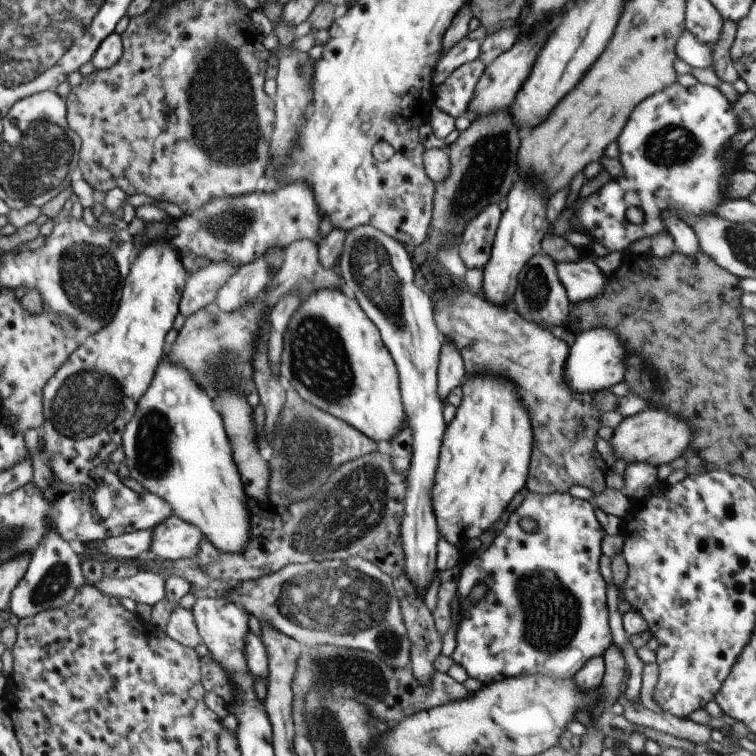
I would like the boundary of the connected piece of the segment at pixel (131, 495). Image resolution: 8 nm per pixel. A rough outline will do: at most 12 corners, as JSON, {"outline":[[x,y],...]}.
{"outline":[[120,490],[122,532],[152,529],[174,515],[148,491]]}

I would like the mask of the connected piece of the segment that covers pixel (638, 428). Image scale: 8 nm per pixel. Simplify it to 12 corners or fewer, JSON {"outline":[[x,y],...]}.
{"outline":[[653,408],[623,418],[616,460],[658,468],[683,456],[692,428]]}

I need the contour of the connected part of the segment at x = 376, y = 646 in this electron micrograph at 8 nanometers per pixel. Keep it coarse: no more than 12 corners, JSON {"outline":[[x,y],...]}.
{"outline":[[350,557],[288,564],[226,600],[303,647],[409,666],[392,578]]}

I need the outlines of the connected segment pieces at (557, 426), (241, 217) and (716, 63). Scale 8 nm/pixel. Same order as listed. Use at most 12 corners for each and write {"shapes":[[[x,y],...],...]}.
{"shapes":[[[482,296],[434,306],[466,374],[504,372],[530,412],[527,489],[586,486],[602,412],[570,347]],[[298,180],[220,196],[144,224],[137,252],[166,240],[188,276],[238,269],[298,240],[320,212]],[[724,20],[720,40],[710,46],[711,67],[724,83],[739,74],[730,48],[737,22]]]}

